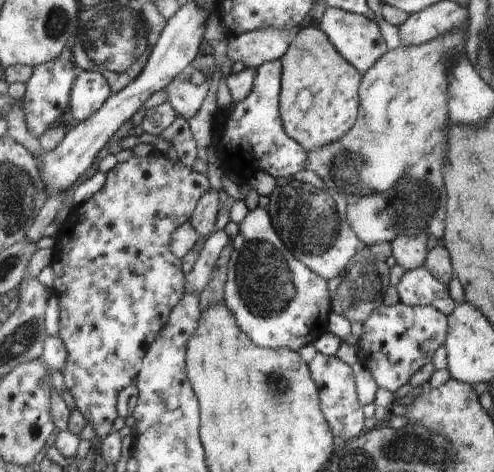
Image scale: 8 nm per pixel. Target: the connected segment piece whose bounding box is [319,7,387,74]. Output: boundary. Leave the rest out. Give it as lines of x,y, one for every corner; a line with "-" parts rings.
328,7
324,14
319,15
320,28
327,36
332,36
332,44
352,60
352,65
359,69
361,74
370,70
387,54
386,42
380,33
376,21
368,19
365,15
344,12
337,8

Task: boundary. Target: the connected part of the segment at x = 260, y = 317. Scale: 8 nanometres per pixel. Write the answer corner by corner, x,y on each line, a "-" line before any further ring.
258,205
248,210
240,224
240,232
234,241
234,252
229,264
229,279
225,301
238,318
240,328
259,345
260,348
290,348
298,352
302,346
312,344
326,332
330,314
330,294
326,280
300,262
284,243
271,220
270,213

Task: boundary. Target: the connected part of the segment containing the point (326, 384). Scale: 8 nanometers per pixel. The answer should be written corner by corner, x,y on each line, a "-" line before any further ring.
316,352
311,362
311,373
320,391
320,408
323,409
324,418
328,421
328,426
336,440
346,442
362,435
364,428
364,416
362,416
362,406
356,398
356,380
352,374
352,368
338,360
336,355
326,356

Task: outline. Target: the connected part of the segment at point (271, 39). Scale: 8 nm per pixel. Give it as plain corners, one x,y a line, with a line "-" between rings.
262,28
239,37
229,36
226,59
244,62
245,68
256,70
261,64
281,59
286,52
289,30

